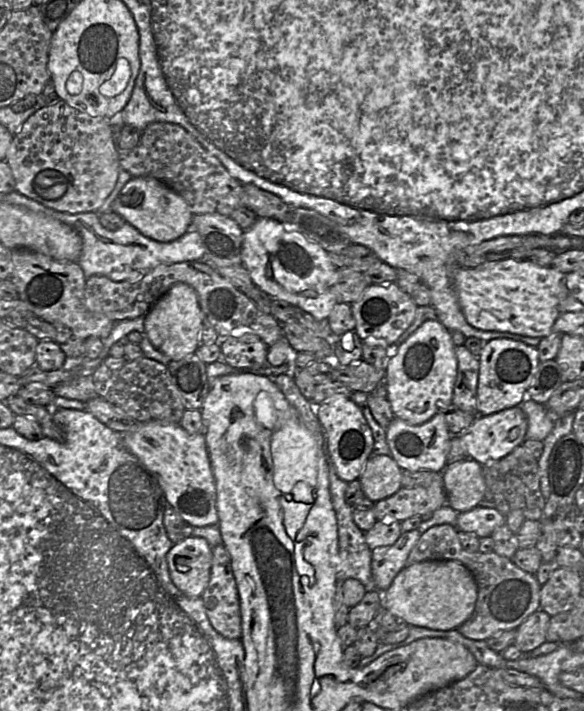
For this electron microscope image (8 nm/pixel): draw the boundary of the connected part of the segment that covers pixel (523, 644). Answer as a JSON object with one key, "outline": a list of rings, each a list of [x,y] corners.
{"outline":[[[542,609],[535,611],[516,629],[514,645],[523,654],[528,654],[538,648],[547,641],[550,619],[551,616]]]}

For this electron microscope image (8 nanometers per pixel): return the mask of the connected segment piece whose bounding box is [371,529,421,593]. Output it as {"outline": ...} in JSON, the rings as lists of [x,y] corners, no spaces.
{"outline":[[[418,529],[402,531],[394,544],[371,551],[371,571],[375,589],[383,593],[390,587],[395,576],[407,566],[408,556],[420,536]]]}

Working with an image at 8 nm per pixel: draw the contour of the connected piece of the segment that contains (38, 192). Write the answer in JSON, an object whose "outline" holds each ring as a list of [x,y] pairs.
{"outline":[[[63,100],[45,106],[31,115],[13,136],[5,161],[15,180],[15,191],[59,212],[97,212],[113,191],[120,171],[119,152],[113,121],[90,116]]]}

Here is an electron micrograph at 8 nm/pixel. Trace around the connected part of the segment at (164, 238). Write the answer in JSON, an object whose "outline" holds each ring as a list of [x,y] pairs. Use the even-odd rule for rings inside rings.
{"outline":[[[150,176],[132,177],[115,198],[112,212],[123,217],[144,236],[158,242],[171,242],[183,236],[191,229],[194,215],[183,197]]]}

